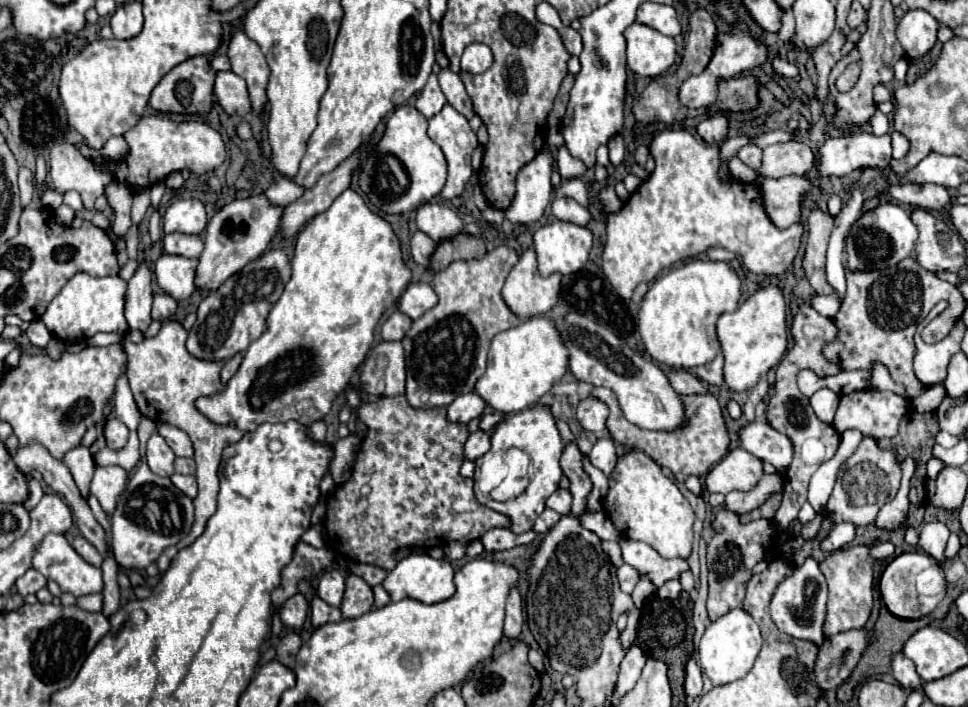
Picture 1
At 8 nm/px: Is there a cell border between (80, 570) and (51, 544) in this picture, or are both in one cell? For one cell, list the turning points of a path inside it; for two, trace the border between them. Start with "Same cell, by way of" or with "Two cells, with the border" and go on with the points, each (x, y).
Same cell, by way of (69, 553)

